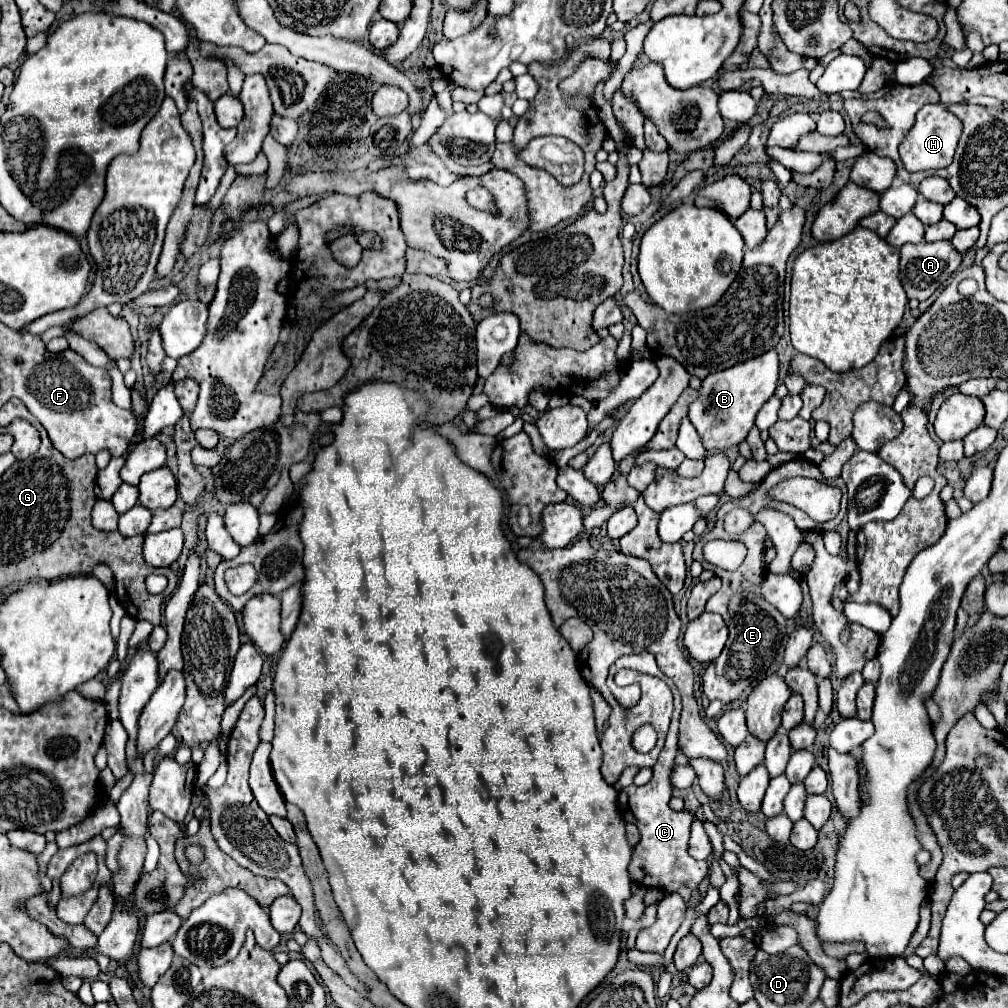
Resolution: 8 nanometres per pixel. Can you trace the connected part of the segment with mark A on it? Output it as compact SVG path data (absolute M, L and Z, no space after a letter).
M920 242L920 244L904 244L900 248L900 280L908 298L916 298L920 302L932 298L940 288L946 286L950 276L962 262L962 254L950 242Z

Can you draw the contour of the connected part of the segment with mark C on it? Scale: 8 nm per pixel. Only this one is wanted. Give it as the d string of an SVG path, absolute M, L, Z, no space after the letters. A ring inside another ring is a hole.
M676 686L670 688L674 692L674 714L670 722L670 730L666 736L666 744L660 752L658 762L654 764L654 776L648 784L644 786L628 786L622 790L620 798L628 798L628 808L636 818L636 824L640 828L640 842L634 848L630 872L632 880L640 882L650 888L666 890L666 892L680 892L686 900L698 890L700 882L708 876L708 862L706 860L694 860L688 854L688 836L690 836L690 824L692 824L692 814L688 810L674 812L668 802L672 798L672 784L670 784L670 772L674 768L674 758L678 754L678 720L680 720L680 694ZM646 876L652 876L656 880L648 880Z

